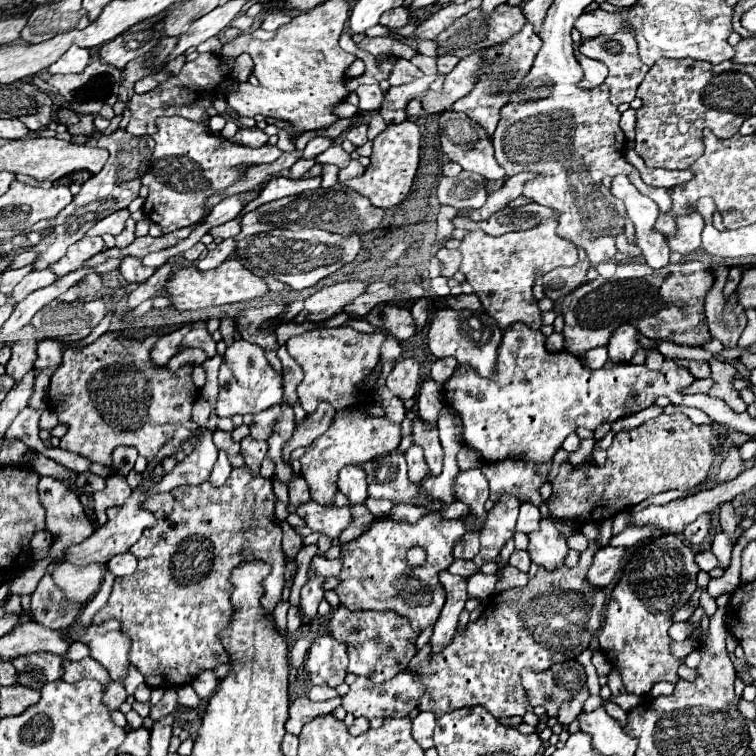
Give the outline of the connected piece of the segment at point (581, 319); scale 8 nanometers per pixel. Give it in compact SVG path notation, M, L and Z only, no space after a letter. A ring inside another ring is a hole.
M643 261L619 263L611 279L605 279L599 275L593 281L579 285L575 291L563 297L559 309L561 309L561 315L565 317L565 329L563 329L565 349L569 353L575 353L577 357L583 357L589 349L607 345L613 331L623 323L635 325L649 339L667 339L679 345L703 345L709 339L703 301L711 285L713 285L713 273L705 269L701 261L685 261L681 265L667 265L667 269L657 269L657 271L651 269Z

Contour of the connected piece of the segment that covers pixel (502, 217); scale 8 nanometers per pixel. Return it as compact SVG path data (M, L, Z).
M529 203L525 207L505 207L499 213L493 213L487 221L463 221L459 215L453 219L457 229L475 231L481 229L487 235L499 237L509 231L527 231L537 227L545 219L559 219L559 211L551 207L543 207L539 203Z

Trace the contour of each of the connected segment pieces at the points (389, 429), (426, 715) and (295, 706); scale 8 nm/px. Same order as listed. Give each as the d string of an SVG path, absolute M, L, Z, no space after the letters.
M347 325L313 329L287 341L291 357L301 365L305 373L297 387L298 401L303 409L311 414L323 399L331 401L331 405L337 409L329 429L317 437L299 459L301 477L307 481L311 499L317 503L333 503L333 495L337 491L337 473L345 465L361 465L371 457L391 453L401 443L401 425L385 417L367 417L359 413L359 407L367 401L357 397L357 385L361 385L379 363L383 341L385 335L381 333L359 333Z
M421 711L413 719L413 739L423 747L433 747L433 729L435 729L437 717L431 711Z
M301 697L301 699L295 699L289 707L289 719L285 723L285 729L293 735L299 735L303 725L313 721L315 717L321 717L321 715L329 715L333 713L335 707L341 705L341 697L335 697L331 701L323 701L323 703L313 703L311 699L307 697Z

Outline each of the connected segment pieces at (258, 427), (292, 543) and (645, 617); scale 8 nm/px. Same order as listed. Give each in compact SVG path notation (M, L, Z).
M273 405L273 407L261 411L259 415L255 415L253 423L249 425L251 427L251 437L267 441L273 433L273 425L277 423L279 415L281 415L281 405Z
M281 523L281 529L283 529L283 553L285 553L287 561L295 561L295 555L301 549L303 539L301 539L301 535L297 535L293 531L293 527L289 523Z
M657 535L651 541L633 549L623 565L623 575L611 591L605 623L599 633L599 645L611 665L619 671L627 693L647 695L659 681L677 683L677 669L683 659L671 653L669 627L673 613L683 607L695 591L699 567L693 549L679 535Z

